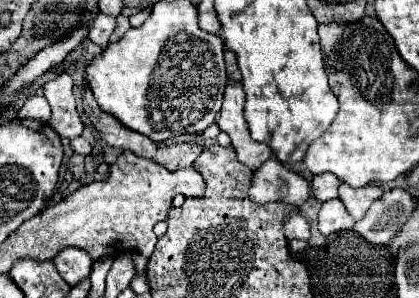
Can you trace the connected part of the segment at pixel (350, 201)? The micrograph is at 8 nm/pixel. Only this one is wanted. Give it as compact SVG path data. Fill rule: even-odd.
M346 183L340 185L340 201L346 205L346 209L354 217L354 221L360 221L366 215L372 201L376 201L380 195L382 195L382 187L372 185L372 183L366 187L360 187L360 189L354 189Z

